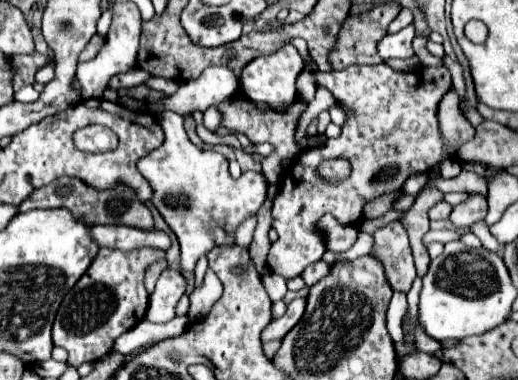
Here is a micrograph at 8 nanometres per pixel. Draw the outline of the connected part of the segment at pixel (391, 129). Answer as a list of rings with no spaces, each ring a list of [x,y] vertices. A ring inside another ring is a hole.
[[[387,64],[377,66],[347,66],[337,72],[313,72],[315,86],[327,88],[337,104],[345,110],[345,124],[337,138],[323,146],[301,150],[283,174],[279,194],[273,202],[273,228],[279,240],[271,244],[267,264],[283,278],[295,278],[305,266],[321,260],[325,252],[325,234],[319,228],[319,218],[333,214],[343,226],[353,226],[363,220],[363,206],[385,192],[397,192],[415,172],[429,172],[445,152],[443,138],[437,128],[437,106],[441,96],[451,86],[447,68],[417,68],[417,72],[395,72]],[[343,156],[351,160],[351,178],[339,184],[323,184],[315,176],[321,160]],[[397,166],[399,174],[389,184],[373,184],[381,168]]]

